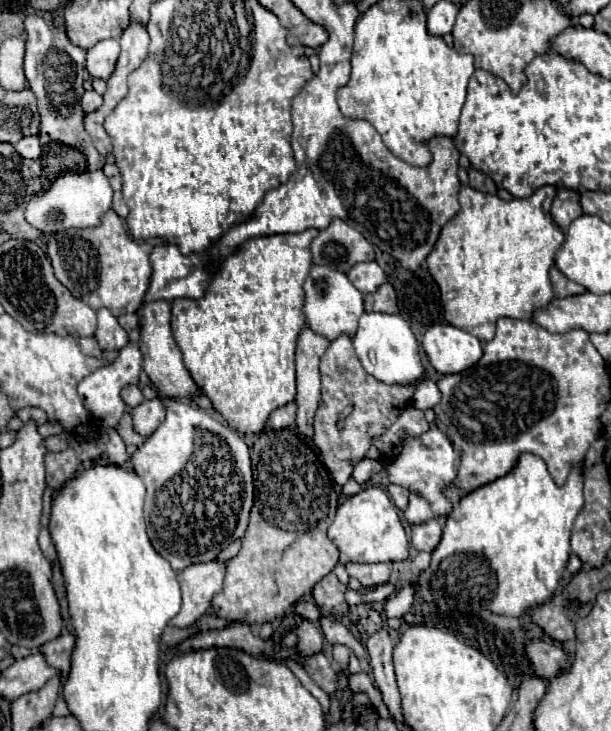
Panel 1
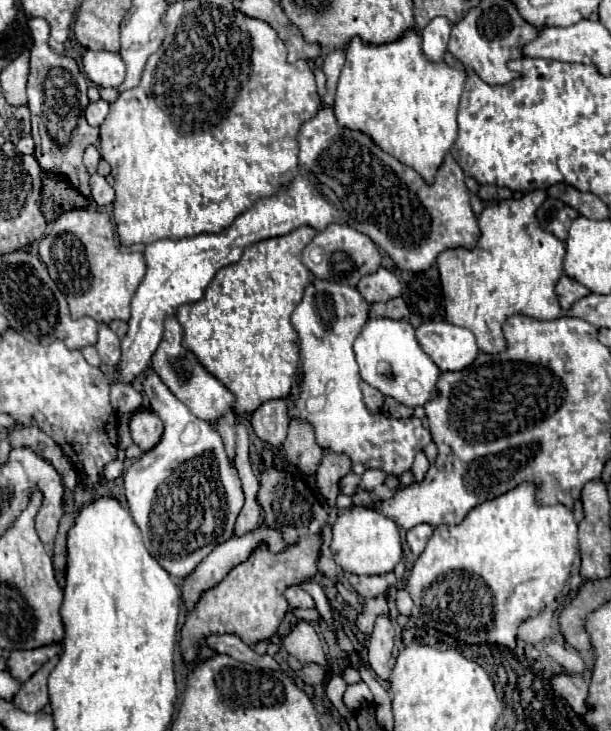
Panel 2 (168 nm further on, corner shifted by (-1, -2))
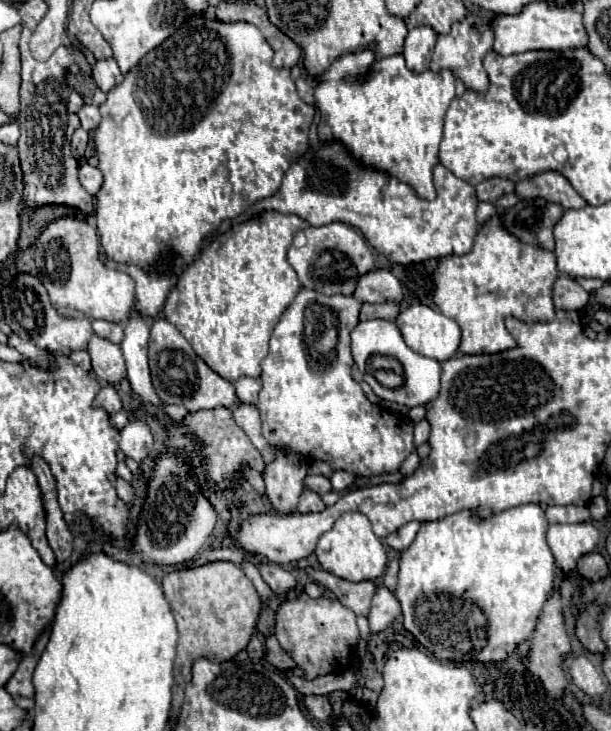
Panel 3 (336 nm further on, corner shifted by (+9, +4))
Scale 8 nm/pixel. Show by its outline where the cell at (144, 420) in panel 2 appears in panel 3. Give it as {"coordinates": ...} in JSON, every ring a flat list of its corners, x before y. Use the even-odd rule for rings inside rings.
{"coordinates":[[133,416,131,422,121,430,121,440,119,448,123,450,125,456,141,462,143,458,149,456,153,450,153,434,147,422,139,416]]}

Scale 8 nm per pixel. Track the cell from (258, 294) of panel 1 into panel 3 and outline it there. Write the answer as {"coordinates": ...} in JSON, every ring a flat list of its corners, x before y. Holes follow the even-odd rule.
{"coordinates":[[263,212,219,234,201,250,193,266,181,272,163,314,221,378,237,382,243,376,261,376,261,360,269,354,273,328,301,288,297,272,287,262,287,250,293,234,307,226,295,214]]}

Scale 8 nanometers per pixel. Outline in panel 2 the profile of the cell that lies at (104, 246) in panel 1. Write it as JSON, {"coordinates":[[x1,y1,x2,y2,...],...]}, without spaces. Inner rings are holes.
{"coordinates":[[69,210,61,214,51,232,39,242,39,256,47,264,53,282,63,290,73,318,91,316,97,322,129,320,131,298,145,276,143,254,125,254,119,250,113,220,95,210]]}

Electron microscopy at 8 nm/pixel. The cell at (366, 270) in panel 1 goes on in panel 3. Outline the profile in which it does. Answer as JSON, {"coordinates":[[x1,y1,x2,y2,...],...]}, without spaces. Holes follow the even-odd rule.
{"coordinates":[[371,270,359,278,353,296,359,302,401,302,403,290,389,270]]}

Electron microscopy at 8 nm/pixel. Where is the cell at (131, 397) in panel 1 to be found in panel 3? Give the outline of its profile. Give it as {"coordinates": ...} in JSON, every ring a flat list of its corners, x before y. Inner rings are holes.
{"coordinates":[[105,384,101,388,101,392,97,394,97,406,105,408,109,414,115,414,123,408,123,402,121,402,121,394,119,390,113,386,113,384]]}

